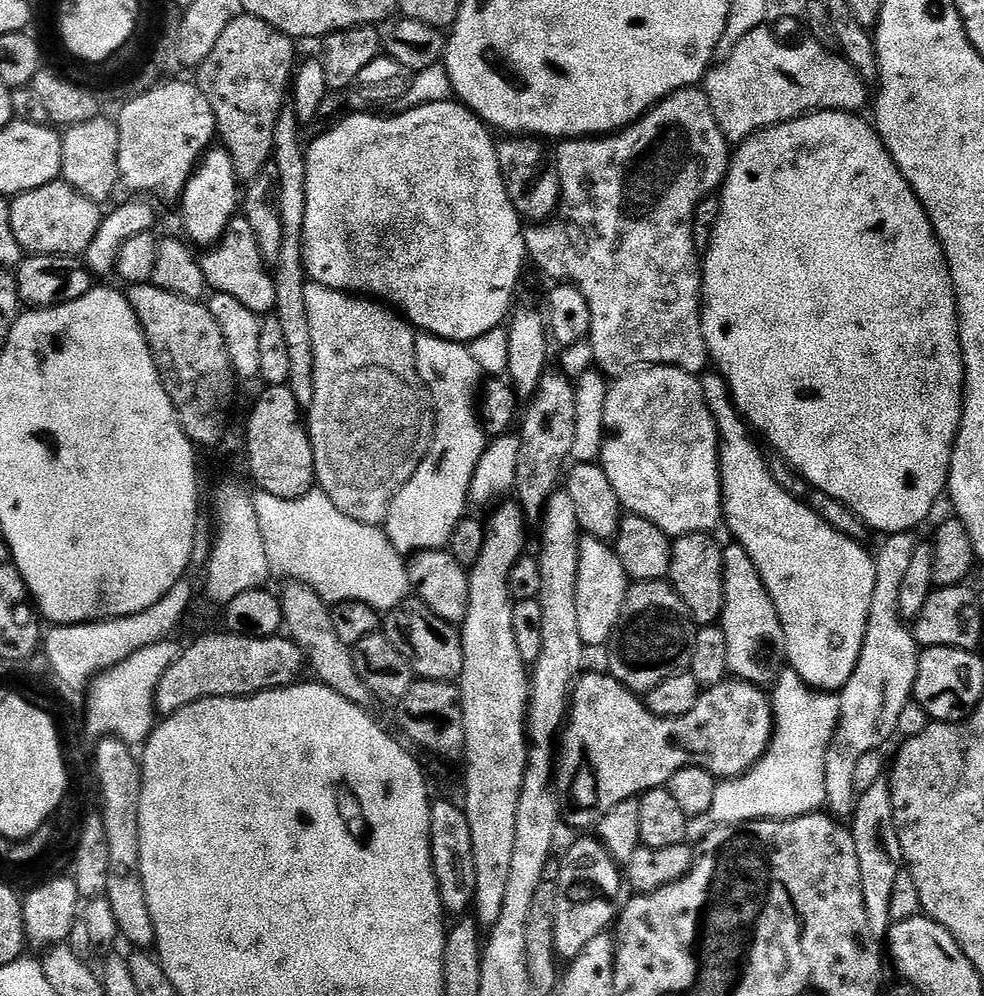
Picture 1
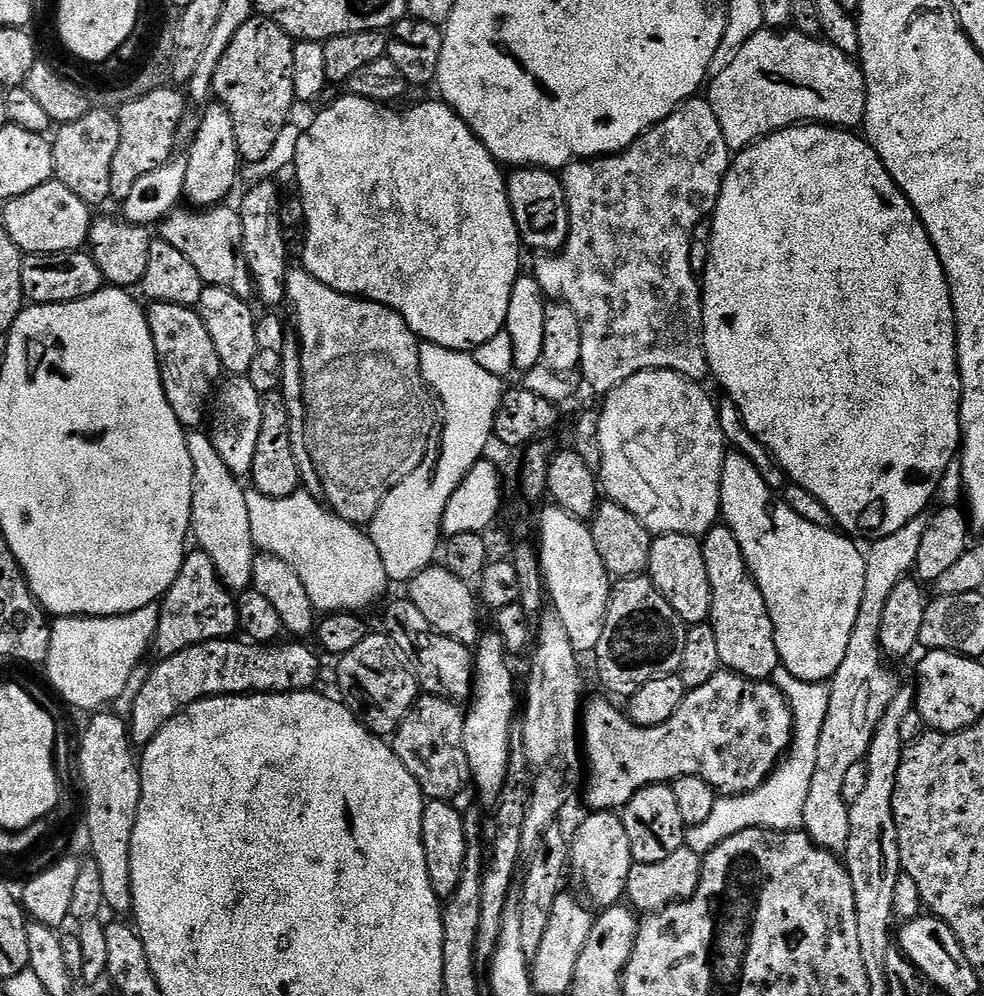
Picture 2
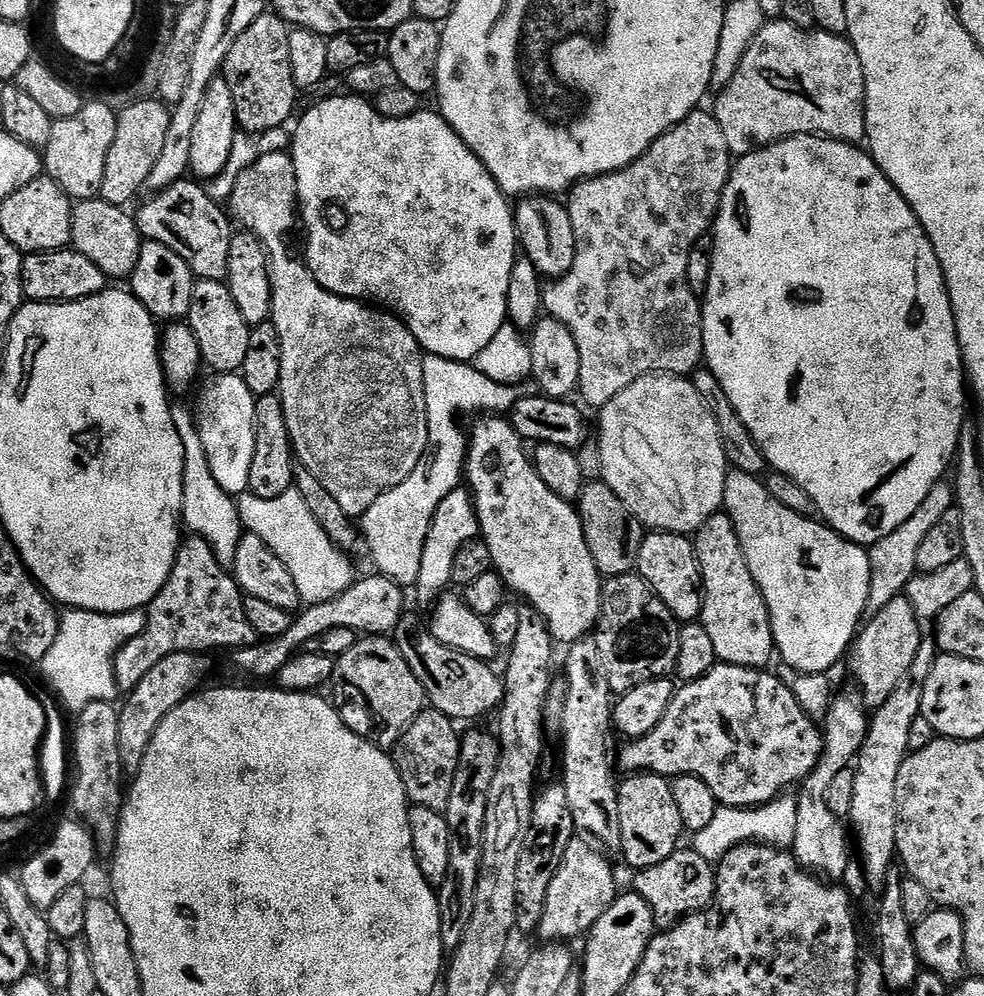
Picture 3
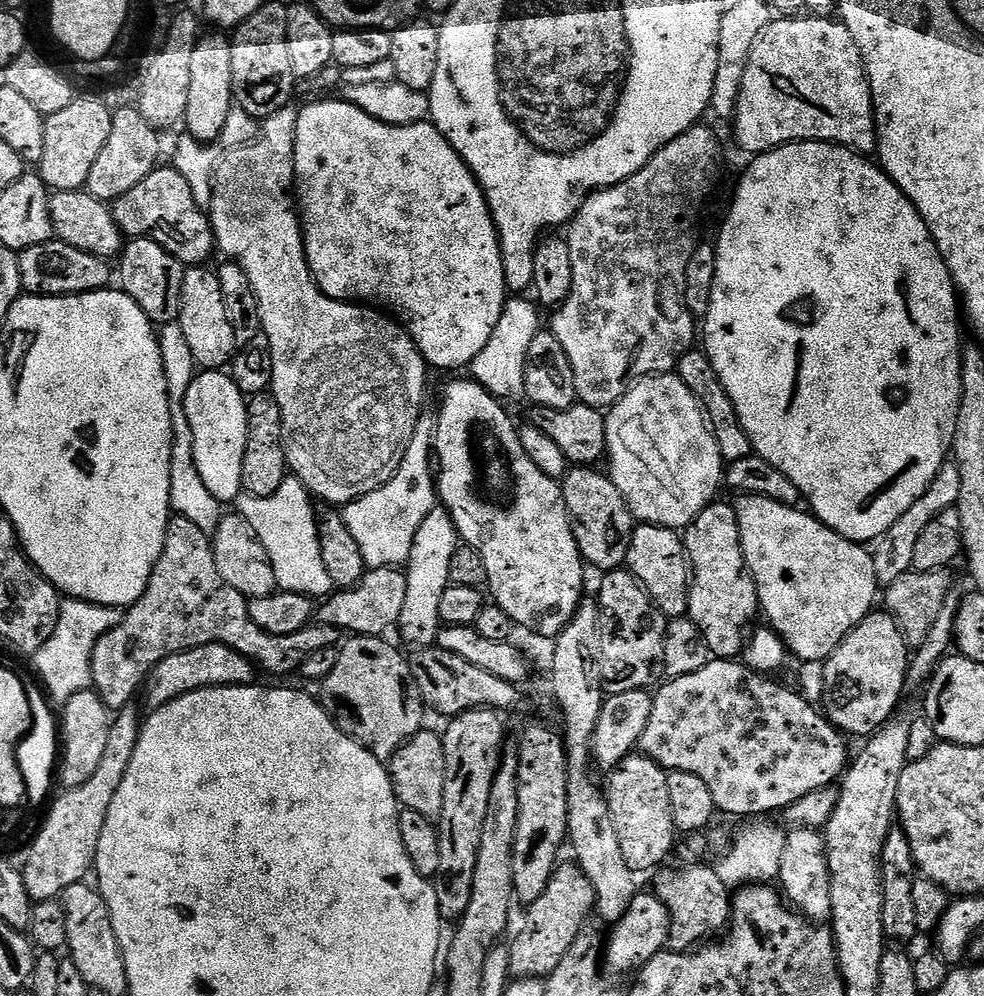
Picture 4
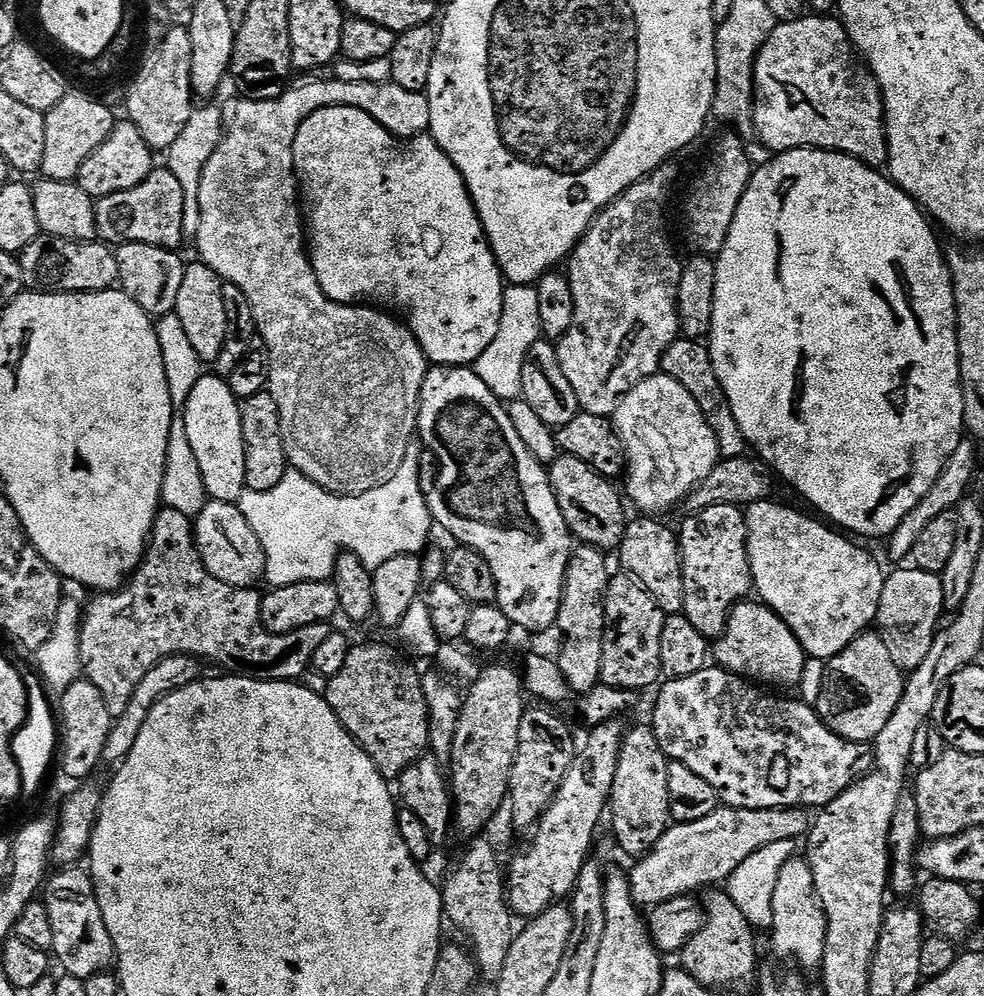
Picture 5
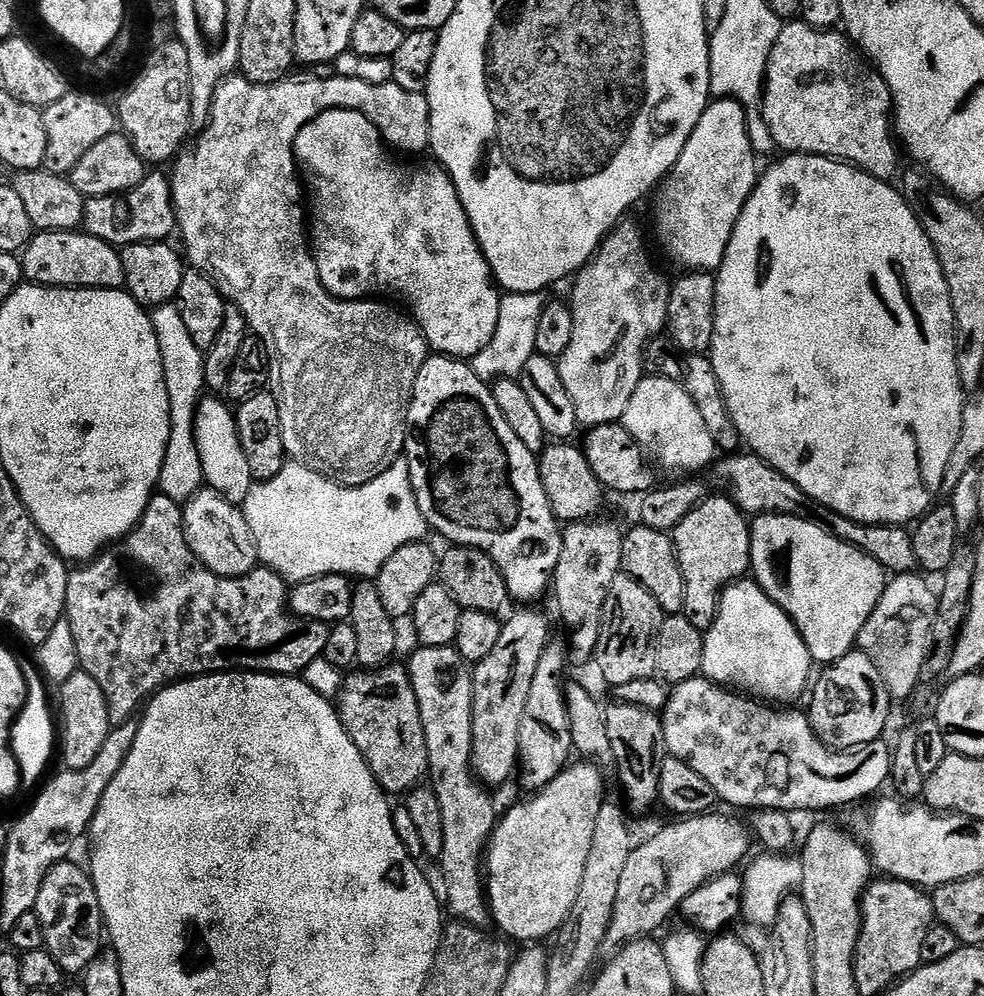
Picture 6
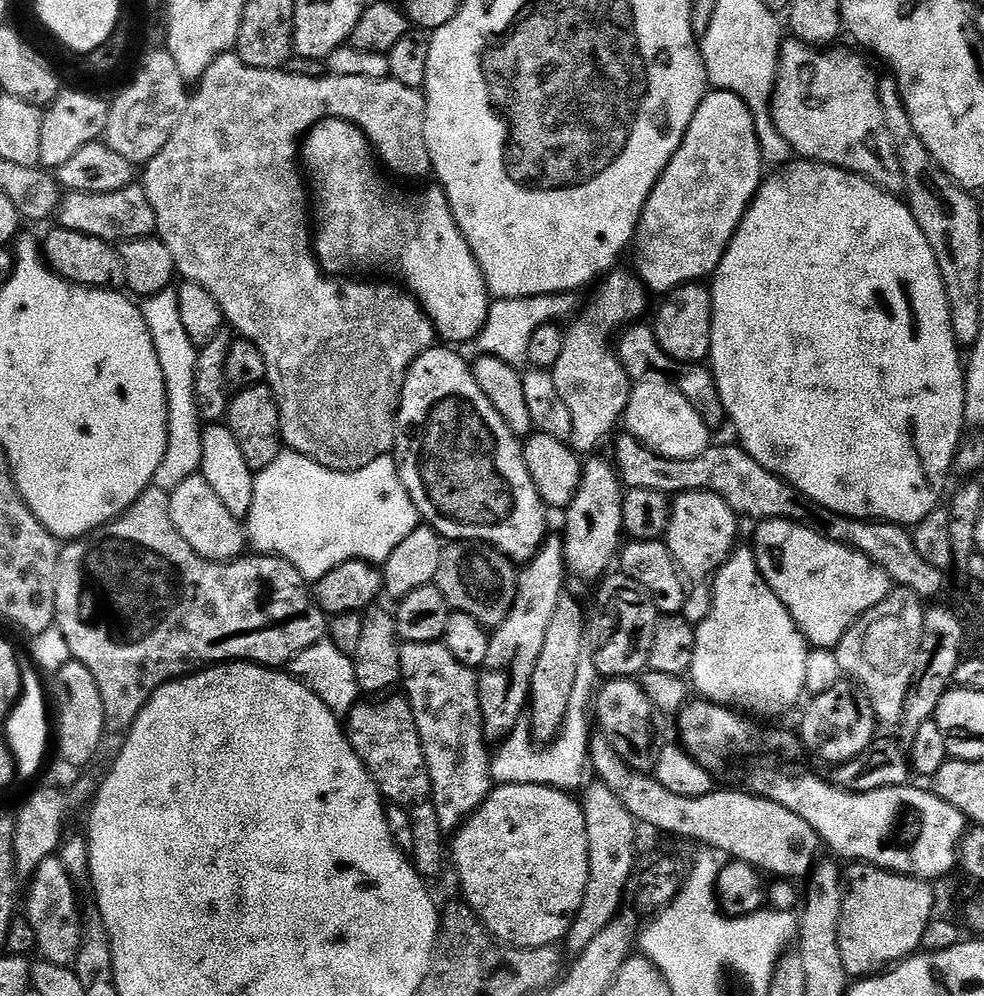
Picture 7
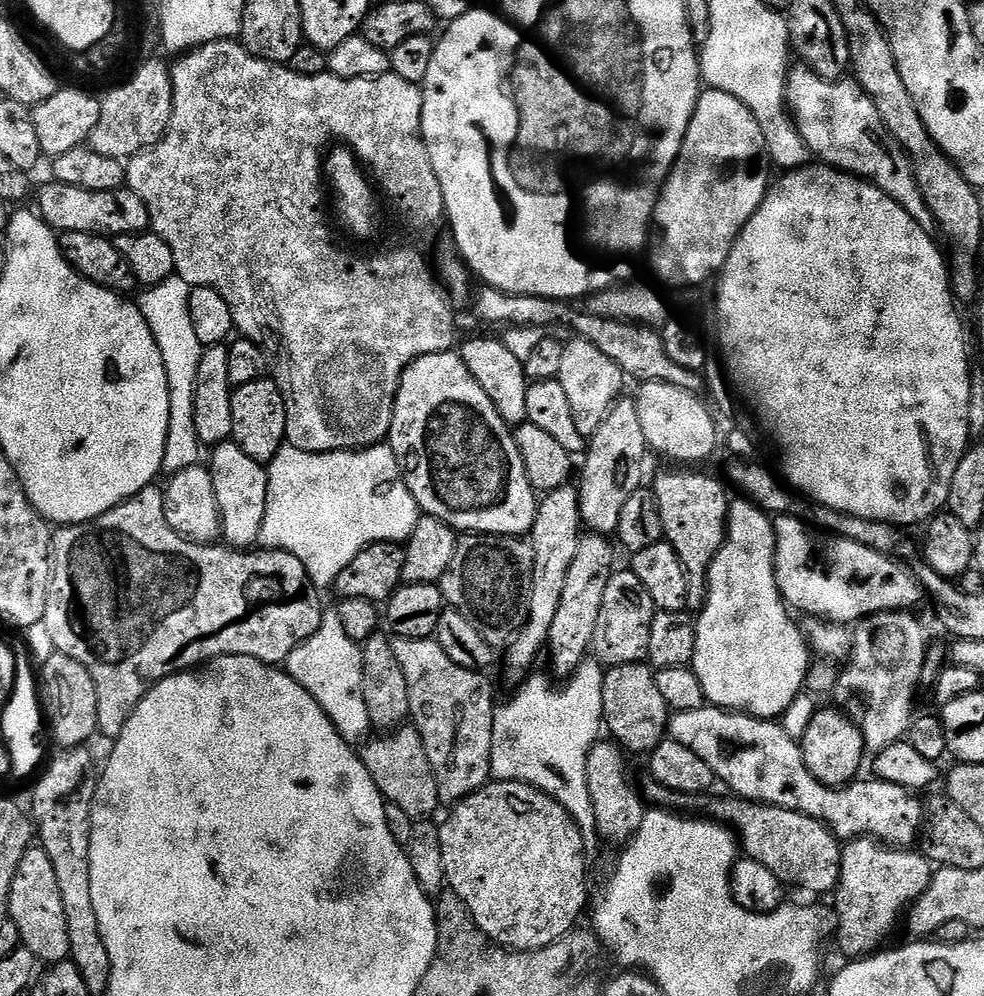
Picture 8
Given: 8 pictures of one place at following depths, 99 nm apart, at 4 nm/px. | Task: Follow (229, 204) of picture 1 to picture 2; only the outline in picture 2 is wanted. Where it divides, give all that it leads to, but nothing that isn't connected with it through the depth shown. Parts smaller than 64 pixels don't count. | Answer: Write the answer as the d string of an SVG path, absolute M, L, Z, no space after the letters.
M212 102L203 109L200 125L192 136L192 145L186 149L186 186L184 200L189 205L200 210L214 208L225 203L236 184L236 175L240 172L242 161L238 142L234 138L234 122L230 119L230 112L219 102Z

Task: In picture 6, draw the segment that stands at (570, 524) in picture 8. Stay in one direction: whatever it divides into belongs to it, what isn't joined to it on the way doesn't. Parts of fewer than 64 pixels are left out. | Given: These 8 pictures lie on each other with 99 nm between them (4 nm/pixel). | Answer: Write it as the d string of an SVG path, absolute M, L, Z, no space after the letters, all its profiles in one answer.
M524 606L521 612L516 612L507 621L503 621L500 633L498 634L498 642L494 645L491 654L486 654L486 658L482 658L480 664L472 668L472 721L474 722L474 746L472 747L472 771L476 773L476 779L489 789L496 790L499 784L504 784L508 779L513 779L514 773L518 768L520 751L518 750L518 726L522 726L522 710L526 710L526 698L530 694L530 681L534 679L534 670L538 670L538 658L542 658L542 650L550 642L548 636L548 620L540 612L535 612L535 607Z

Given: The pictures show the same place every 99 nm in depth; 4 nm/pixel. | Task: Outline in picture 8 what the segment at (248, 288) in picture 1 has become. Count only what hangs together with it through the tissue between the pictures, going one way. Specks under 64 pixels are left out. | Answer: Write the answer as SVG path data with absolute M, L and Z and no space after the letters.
M48 182L41 190L36 204L35 207L43 220L60 234L85 232L115 238L138 236L150 228L150 214L146 210L146 202L142 202L142 198L138 198L138 194L134 194L127 186L118 190L82 190L78 186Z

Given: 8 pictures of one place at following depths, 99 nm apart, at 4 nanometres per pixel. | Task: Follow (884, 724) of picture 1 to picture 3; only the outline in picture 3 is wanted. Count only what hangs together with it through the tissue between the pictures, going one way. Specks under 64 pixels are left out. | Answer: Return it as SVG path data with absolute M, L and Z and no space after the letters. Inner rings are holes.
M947 479L938 481L934 490L926 494L926 502L914 510L914 515L906 518L894 534L886 534L878 543L868 548L870 558L870 598L868 599L867 615L869 617L878 614L886 602L894 602L894 598L905 595L908 583L917 576L916 563L918 562L918 550L922 546L922 538L930 534L930 529L950 510L956 503L956 489ZM837 695L833 699L832 705L828 708L828 715L822 721L824 752L820 755L819 762L816 763L816 769L805 778L798 792L796 802L798 806L798 834L794 834L794 842L790 845L791 851L803 868L807 868L809 872L819 874L821 877L827 878L832 882L843 881L846 870L848 869L850 863L850 857L848 857L848 840L850 844L850 836L849 833L848 836L844 833L845 821L841 817L834 815L830 810L830 806L828 805L828 787L834 783L834 778L838 774L842 774L842 770L849 768L853 761L855 761L856 755L860 753L860 747L864 744L869 723L869 713L866 711L865 705L862 703L859 695Z

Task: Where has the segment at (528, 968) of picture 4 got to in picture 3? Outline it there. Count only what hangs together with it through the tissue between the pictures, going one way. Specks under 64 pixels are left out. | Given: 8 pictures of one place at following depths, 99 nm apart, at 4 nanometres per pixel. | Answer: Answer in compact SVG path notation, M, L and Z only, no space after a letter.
M574 838L570 846L566 846L566 858L562 866L558 866L558 874L554 874L554 882L550 882L550 891L546 894L546 910L542 910L538 929L541 941L572 942L575 936L587 937L594 922L598 922L598 918L602 918L602 914L606 914L609 906L616 901L616 872L603 854L588 838Z

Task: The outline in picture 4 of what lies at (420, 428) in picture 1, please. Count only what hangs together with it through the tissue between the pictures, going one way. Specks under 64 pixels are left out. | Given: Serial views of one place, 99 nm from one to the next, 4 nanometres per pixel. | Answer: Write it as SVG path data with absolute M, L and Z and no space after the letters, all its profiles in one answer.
M289 106L278 110L278 114L263 121L260 137L256 141L245 143L227 153L217 163L216 175L212 177L212 201L206 210L211 222L212 233L216 239L216 248L231 263L236 264L250 278L250 286L254 290L254 298L258 302L260 315L260 331L270 342L270 354L274 362L272 371L272 387L270 394L278 402L278 410L282 410L282 434L284 435L284 453L288 459L291 475L301 480L304 487L317 501L325 500L328 506L347 506L360 500L366 494L386 486L394 474L398 474L398 466L402 466L402 458L406 458L406 450L410 450L410 442L414 438L414 430L418 426L424 408L424 387L428 384L429 365L418 350L403 324L391 315L371 306L361 306L356 302L335 300L327 296L316 284L308 259L304 253L304 234L302 220L294 207L294 185L296 183L296 167L294 166L294 146L296 145L296 123L300 117L295 107Z

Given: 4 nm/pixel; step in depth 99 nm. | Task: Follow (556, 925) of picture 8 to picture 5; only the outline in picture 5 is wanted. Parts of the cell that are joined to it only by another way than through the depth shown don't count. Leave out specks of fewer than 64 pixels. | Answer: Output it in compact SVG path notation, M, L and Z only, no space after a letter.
M617 718L602 722L587 733L552 805L535 825L532 841L513 858L512 865L507 865L506 899L517 917L540 916L575 888L582 866L590 859L588 851L592 848L596 827L603 816L605 819L612 798L614 770L618 770L618 754L626 731L622 721Z

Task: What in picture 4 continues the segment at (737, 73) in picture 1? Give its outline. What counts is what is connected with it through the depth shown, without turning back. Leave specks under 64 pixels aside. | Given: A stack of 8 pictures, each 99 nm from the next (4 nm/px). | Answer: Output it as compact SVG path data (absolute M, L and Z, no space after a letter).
M836 18L773 19L766 30L758 34L754 50L750 50L746 78L742 78L742 90L736 103L735 124L737 142L751 154L769 152L798 140L821 140L861 154L875 153L876 115L872 91L862 54L854 38L850 38L850 30Z

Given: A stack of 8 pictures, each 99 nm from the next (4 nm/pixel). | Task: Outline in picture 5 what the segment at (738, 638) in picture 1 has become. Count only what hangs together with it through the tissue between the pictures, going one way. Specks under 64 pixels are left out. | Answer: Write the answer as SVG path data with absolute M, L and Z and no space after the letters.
M714 505L685 515L684 525L678 528L682 578L686 582L686 602L683 616L710 642L724 635L728 628L730 614L736 605L747 601L753 591L752 571L748 557L748 531L746 530L745 509L734 505Z

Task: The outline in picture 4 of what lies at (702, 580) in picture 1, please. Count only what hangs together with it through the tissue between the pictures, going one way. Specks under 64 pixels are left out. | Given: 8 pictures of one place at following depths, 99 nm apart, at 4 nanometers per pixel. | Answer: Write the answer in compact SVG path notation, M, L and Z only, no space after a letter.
M637 523L632 530L628 551L627 571L646 590L646 594L669 618L687 616L690 606L692 570L688 567L688 556L684 552L681 533L674 528L663 528L653 524Z

